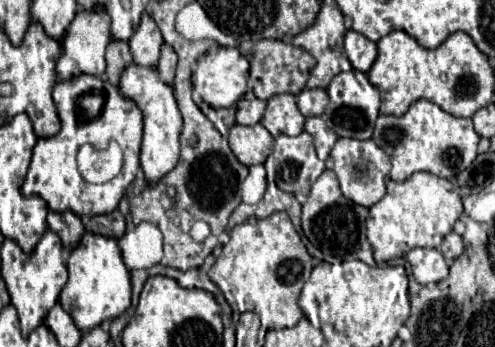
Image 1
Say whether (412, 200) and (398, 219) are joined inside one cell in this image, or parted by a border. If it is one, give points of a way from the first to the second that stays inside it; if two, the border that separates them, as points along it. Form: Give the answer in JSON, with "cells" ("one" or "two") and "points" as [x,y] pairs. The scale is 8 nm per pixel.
{"cells":"one","points":[[396,203]]}

